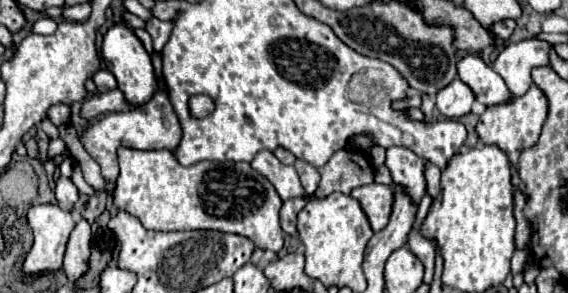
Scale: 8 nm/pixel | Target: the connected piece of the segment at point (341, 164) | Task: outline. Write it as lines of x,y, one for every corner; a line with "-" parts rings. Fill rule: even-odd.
339,150
331,160
319,168
321,182
315,190
315,198
323,200
333,192
349,194
351,190
373,182
373,168
365,154

